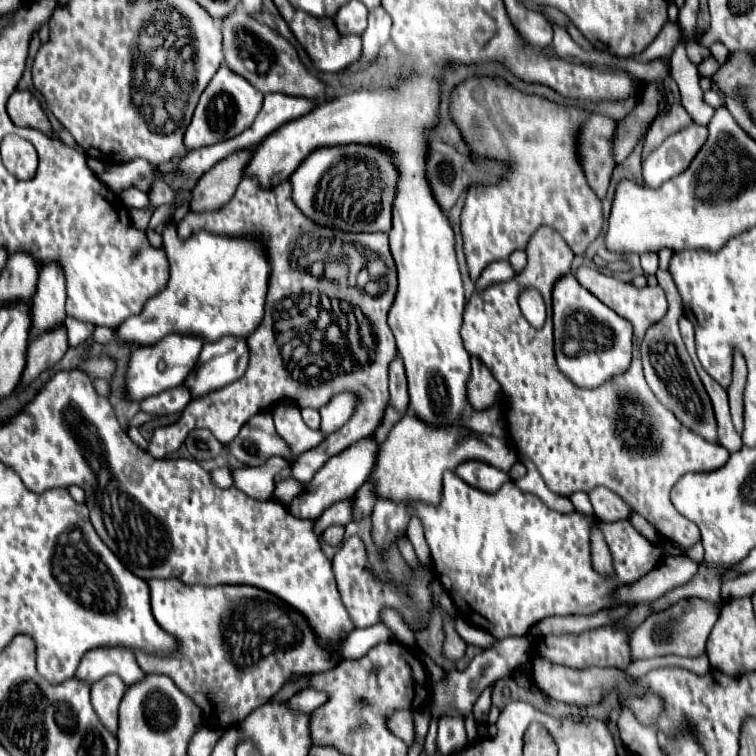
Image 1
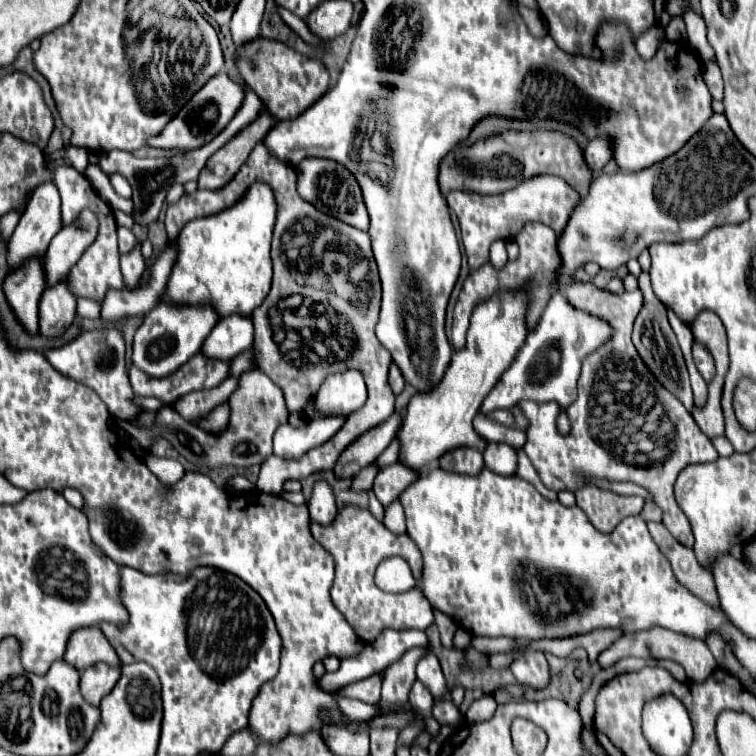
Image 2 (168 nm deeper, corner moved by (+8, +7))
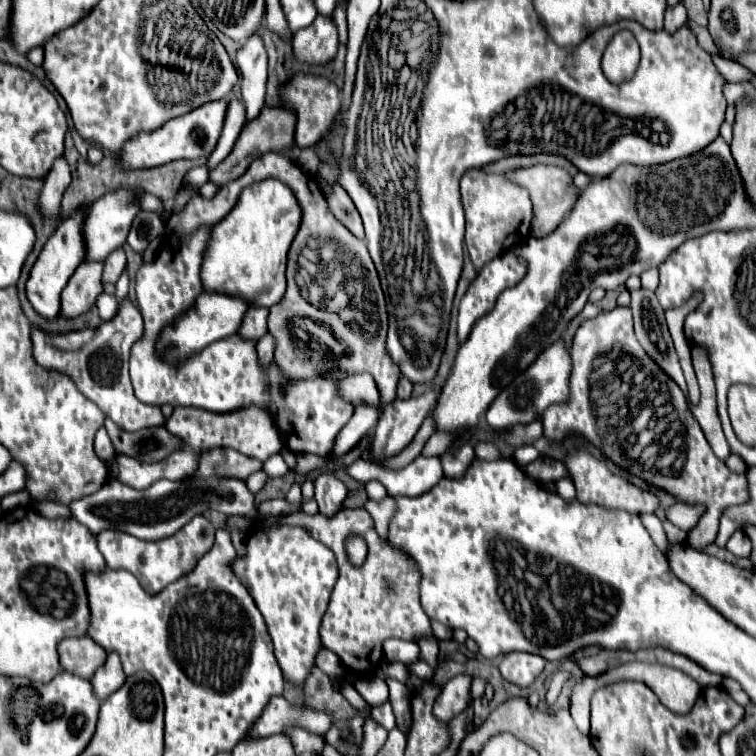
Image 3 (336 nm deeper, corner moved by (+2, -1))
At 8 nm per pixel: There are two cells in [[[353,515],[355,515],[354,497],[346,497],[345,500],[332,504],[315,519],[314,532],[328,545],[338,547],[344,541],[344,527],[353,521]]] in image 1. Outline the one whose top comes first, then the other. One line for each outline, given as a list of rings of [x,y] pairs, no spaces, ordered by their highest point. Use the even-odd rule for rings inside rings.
[[[346,497],[345,500],[340,500],[332,504],[321,516],[315,519],[314,532],[318,535],[323,535],[323,531],[328,526],[340,525],[345,527],[353,521],[355,515],[355,501],[354,497]]]
[[[333,525],[328,526],[325,531],[323,531],[323,535],[321,535],[321,538],[331,546],[338,547],[342,544],[342,541],[344,541],[344,533],[345,528],[340,525]]]

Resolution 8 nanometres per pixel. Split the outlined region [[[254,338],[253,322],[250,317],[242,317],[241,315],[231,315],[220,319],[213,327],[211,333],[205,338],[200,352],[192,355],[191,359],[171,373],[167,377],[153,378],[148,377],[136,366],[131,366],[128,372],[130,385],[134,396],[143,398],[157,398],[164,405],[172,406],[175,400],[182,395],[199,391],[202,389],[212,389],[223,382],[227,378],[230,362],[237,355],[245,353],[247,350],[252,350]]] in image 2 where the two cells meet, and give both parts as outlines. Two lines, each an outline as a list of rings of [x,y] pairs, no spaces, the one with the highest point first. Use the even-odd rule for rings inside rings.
[[[231,315],[217,322],[205,338],[200,353],[207,359],[230,363],[237,355],[252,350],[253,338],[252,319]]]
[[[200,352],[196,355],[192,355],[191,359],[177,369],[177,371],[171,373],[167,377],[153,378],[148,377],[146,373],[143,373],[136,366],[131,366],[128,372],[130,385],[134,396],[141,396],[143,398],[157,398],[162,401],[164,405],[172,406],[175,400],[182,395],[191,393],[192,391],[199,391],[202,389],[212,389],[223,382],[227,378],[229,372],[230,363],[224,363],[223,361],[216,361],[203,357]]]

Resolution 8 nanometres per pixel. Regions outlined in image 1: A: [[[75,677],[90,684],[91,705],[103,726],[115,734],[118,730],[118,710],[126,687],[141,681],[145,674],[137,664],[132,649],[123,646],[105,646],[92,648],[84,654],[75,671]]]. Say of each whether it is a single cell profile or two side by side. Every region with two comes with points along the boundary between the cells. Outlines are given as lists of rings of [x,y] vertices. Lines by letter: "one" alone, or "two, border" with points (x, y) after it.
A: two, border (90, 685), (101, 677), (112, 673), (126, 686)

